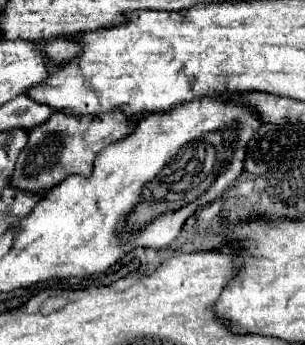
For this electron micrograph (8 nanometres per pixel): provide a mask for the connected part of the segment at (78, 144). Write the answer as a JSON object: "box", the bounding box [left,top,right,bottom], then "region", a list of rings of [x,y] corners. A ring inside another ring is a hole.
{"box":[17,109,137,191],"region":[[[121,109],[101,115],[73,115],[55,111],[49,121],[29,131],[29,141],[17,159],[17,187],[25,187],[25,191],[49,191],[73,173],[91,175],[93,161],[99,151],[125,139],[135,129],[137,123],[133,123]]]}

